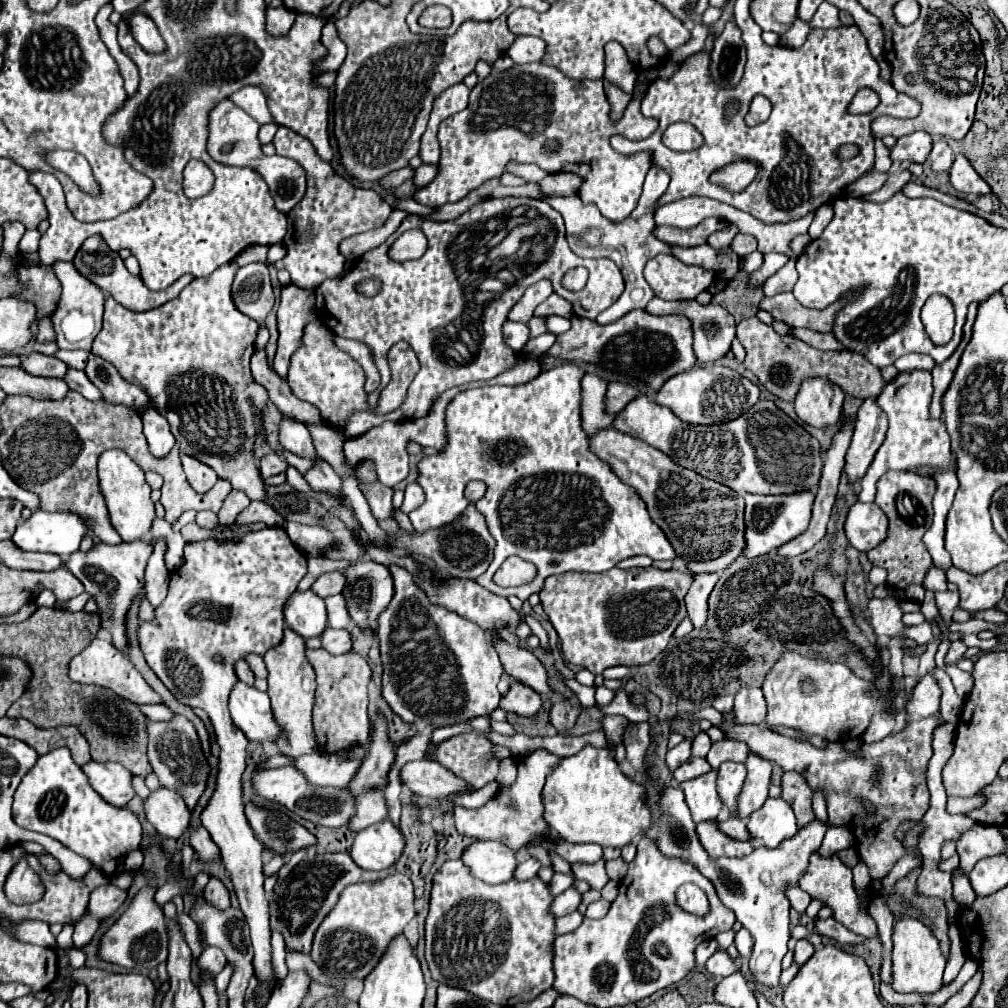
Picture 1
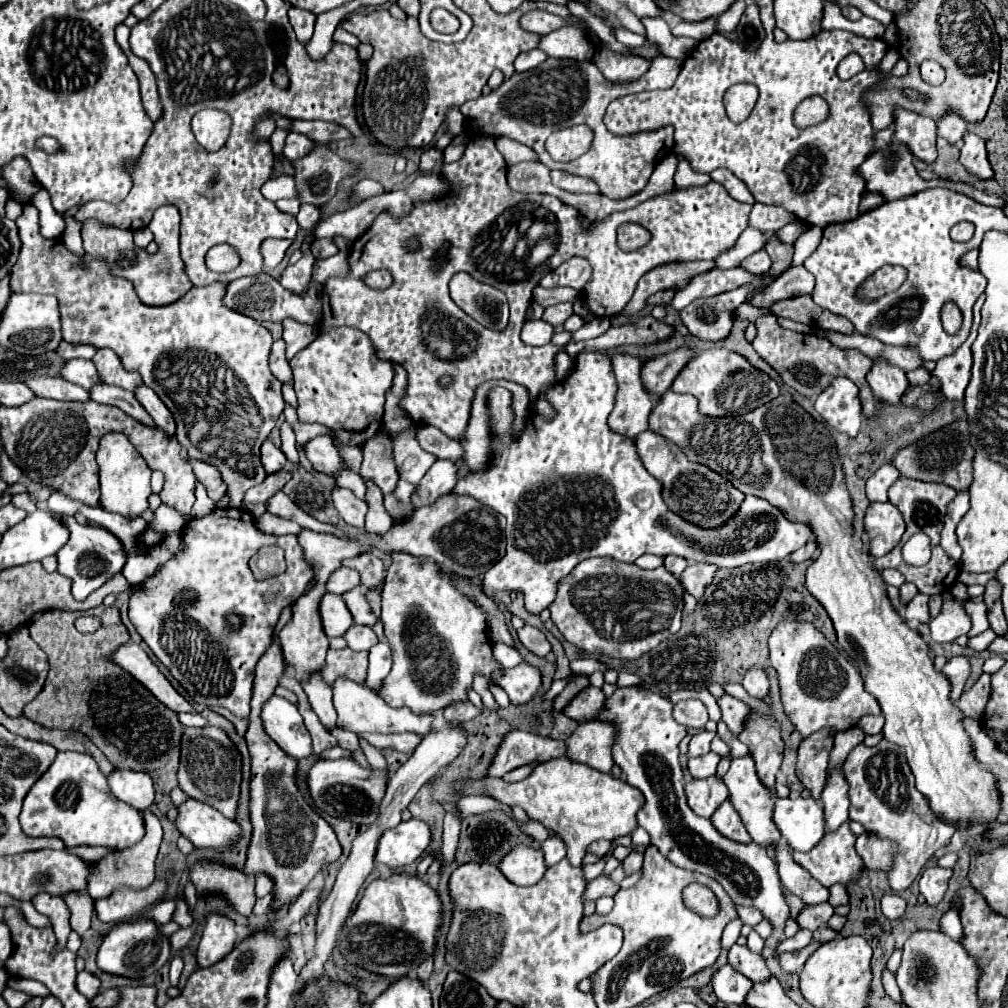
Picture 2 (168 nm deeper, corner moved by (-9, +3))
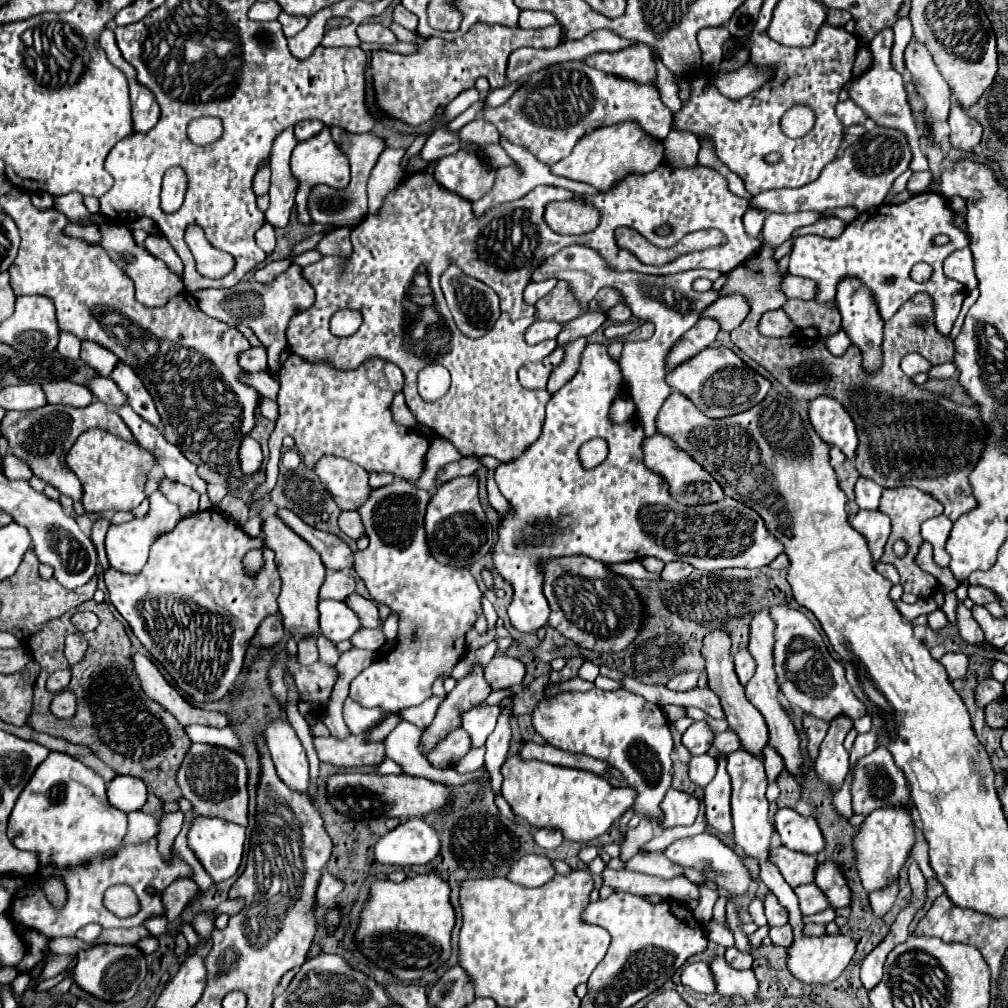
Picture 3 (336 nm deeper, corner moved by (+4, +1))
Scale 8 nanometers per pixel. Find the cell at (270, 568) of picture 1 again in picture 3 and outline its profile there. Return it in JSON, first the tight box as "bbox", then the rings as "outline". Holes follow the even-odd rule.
{"bbox":[104,509,280,703],"outline":[[[208,509],[182,517],[168,535],[162,535],[152,545],[148,563],[140,573],[130,575],[116,569],[108,569],[104,573],[104,581],[116,611],[128,621],[134,635],[148,649],[148,653],[176,681],[178,689],[184,691],[194,703],[220,701],[234,687],[234,681],[244,663],[246,647],[254,637],[258,625],[268,615],[278,613],[276,599],[280,593],[280,575],[274,563],[272,549],[264,547],[262,537],[254,539],[246,535],[218,509]],[[260,547],[266,565],[256,577],[248,577],[242,569],[242,557],[246,555],[246,551]]]}

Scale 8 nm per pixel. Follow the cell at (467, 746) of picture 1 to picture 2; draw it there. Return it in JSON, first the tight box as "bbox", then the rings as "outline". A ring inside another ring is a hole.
{"bbox":[491,731,567,777],"outline":[[[513,731],[505,737],[491,769],[491,777],[503,777],[505,773],[529,765],[529,763],[545,763],[551,759],[565,757],[567,745],[565,741],[557,741],[551,737],[541,737],[535,733]]]}

